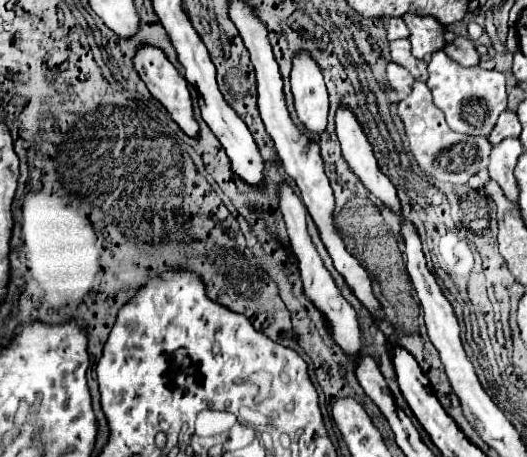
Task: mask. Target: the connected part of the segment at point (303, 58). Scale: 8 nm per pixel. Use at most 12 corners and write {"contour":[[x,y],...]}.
{"contour":[[310,54],[290,74],[298,120],[312,134],[328,126],[328,92]]}

